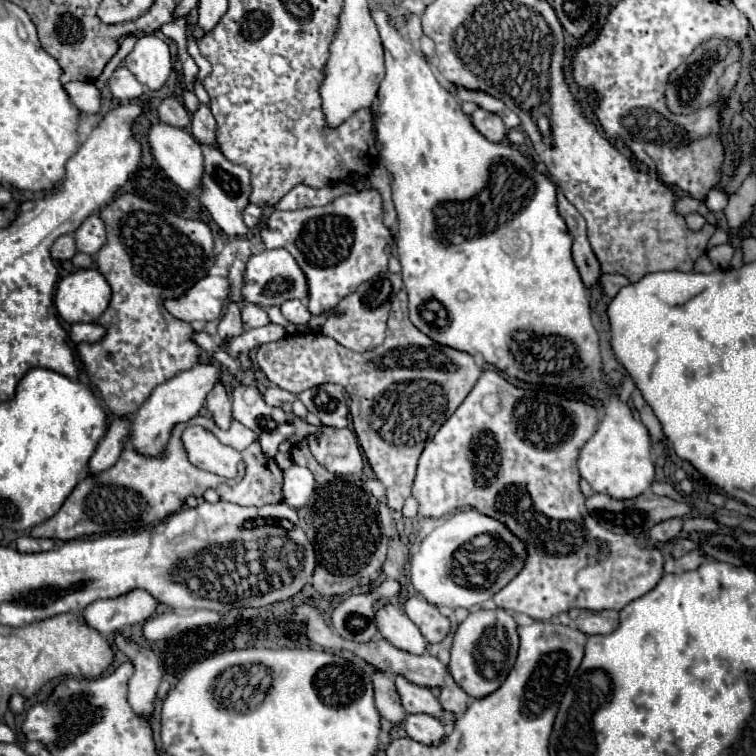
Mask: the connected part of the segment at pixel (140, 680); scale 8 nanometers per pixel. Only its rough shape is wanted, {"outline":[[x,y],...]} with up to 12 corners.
{"outline":[[114,633],[114,645],[134,663],[128,701],[142,717],[154,711],[162,679],[158,657]]}

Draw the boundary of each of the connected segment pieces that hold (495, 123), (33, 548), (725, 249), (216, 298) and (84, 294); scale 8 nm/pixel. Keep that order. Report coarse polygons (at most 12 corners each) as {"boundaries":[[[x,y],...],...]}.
{"boundaries":[[[476,109],[474,127],[492,143],[500,143],[506,127],[496,113]],[[18,537],[18,551],[40,553],[54,549],[52,539]],[[716,245],[708,251],[710,261],[718,269],[730,267],[734,249]],[[226,277],[200,279],[164,307],[180,321],[218,319]],[[76,269],[58,283],[54,305],[66,323],[106,311],[106,277]]]}

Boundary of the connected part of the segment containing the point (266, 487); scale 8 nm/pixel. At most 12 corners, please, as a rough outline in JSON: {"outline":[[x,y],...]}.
{"outline":[[258,443],[242,453],[244,479],[220,499],[262,507],[282,499],[282,471]]}

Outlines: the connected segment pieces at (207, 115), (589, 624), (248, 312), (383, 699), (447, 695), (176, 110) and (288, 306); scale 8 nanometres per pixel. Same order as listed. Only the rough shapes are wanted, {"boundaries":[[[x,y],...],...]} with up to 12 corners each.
{"boundaries":[[[208,105],[192,113],[192,135],[216,145],[214,121]],[[570,609],[586,635],[612,633],[618,611]],[[258,305],[242,309],[244,329],[268,325],[268,315]],[[376,669],[372,675],[376,709],[392,723],[402,723],[394,677]],[[456,683],[440,691],[442,709],[456,717],[466,711],[470,697]],[[176,95],[164,97],[158,107],[160,121],[186,127],[190,111]],[[286,301],[282,313],[294,325],[306,325],[312,315],[304,301]]]}

